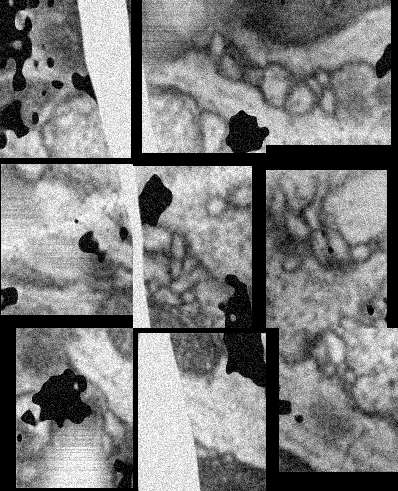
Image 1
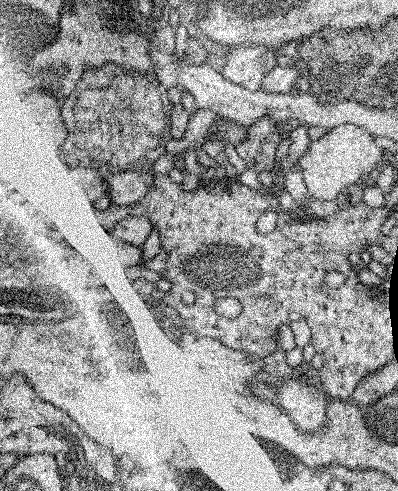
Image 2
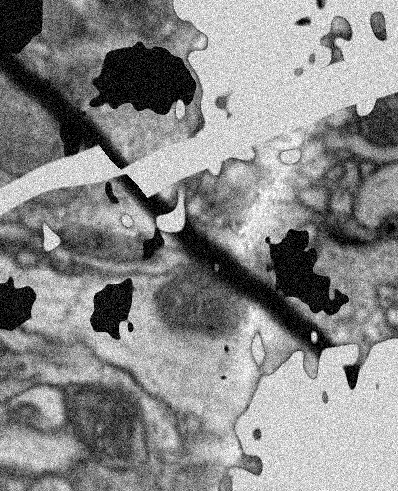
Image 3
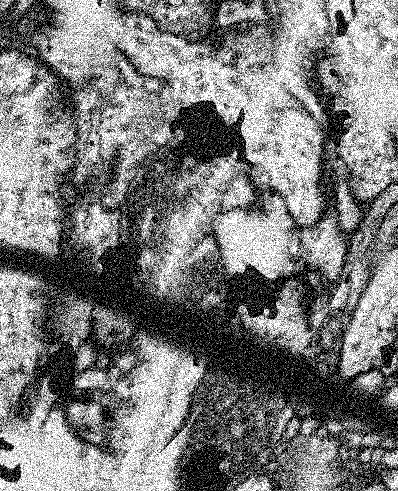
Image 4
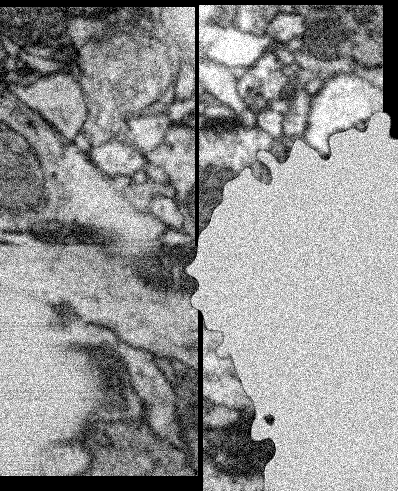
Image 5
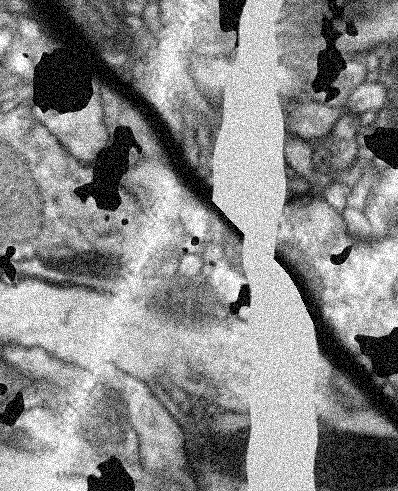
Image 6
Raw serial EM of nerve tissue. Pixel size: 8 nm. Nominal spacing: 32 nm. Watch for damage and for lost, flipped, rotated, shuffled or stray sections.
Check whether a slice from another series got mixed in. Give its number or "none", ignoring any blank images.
4

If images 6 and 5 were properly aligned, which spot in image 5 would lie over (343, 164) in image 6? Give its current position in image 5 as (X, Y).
(275, 93)

